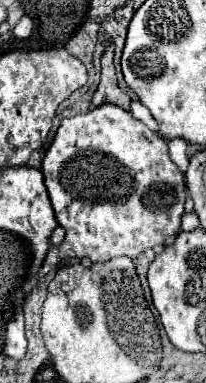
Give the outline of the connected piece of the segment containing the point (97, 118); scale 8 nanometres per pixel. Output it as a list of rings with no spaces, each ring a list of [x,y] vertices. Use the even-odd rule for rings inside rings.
[[[104,104],[86,114],[64,118],[42,160],[42,172],[56,220],[66,230],[66,238],[60,246],[52,246],[48,250],[38,274],[26,280],[22,288],[24,296],[28,296],[38,280],[54,270],[64,258],[86,256],[92,262],[104,262],[114,256],[136,258],[142,250],[162,246],[168,238],[172,240],[180,232],[180,218],[184,214],[186,200],[184,174],[170,160],[166,140],[138,122],[124,108]]]

